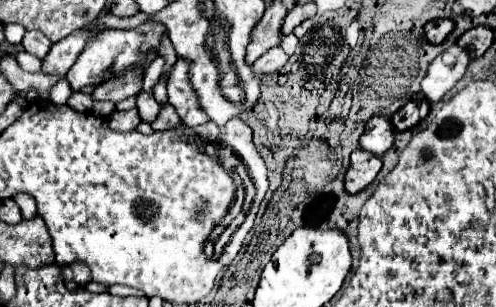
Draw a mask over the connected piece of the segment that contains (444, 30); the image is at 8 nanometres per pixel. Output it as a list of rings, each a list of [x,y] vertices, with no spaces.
[[[440,18],[440,20],[432,20],[424,26],[426,30],[426,38],[432,42],[432,44],[440,44],[446,40],[446,36],[454,30],[454,20],[450,18]]]

